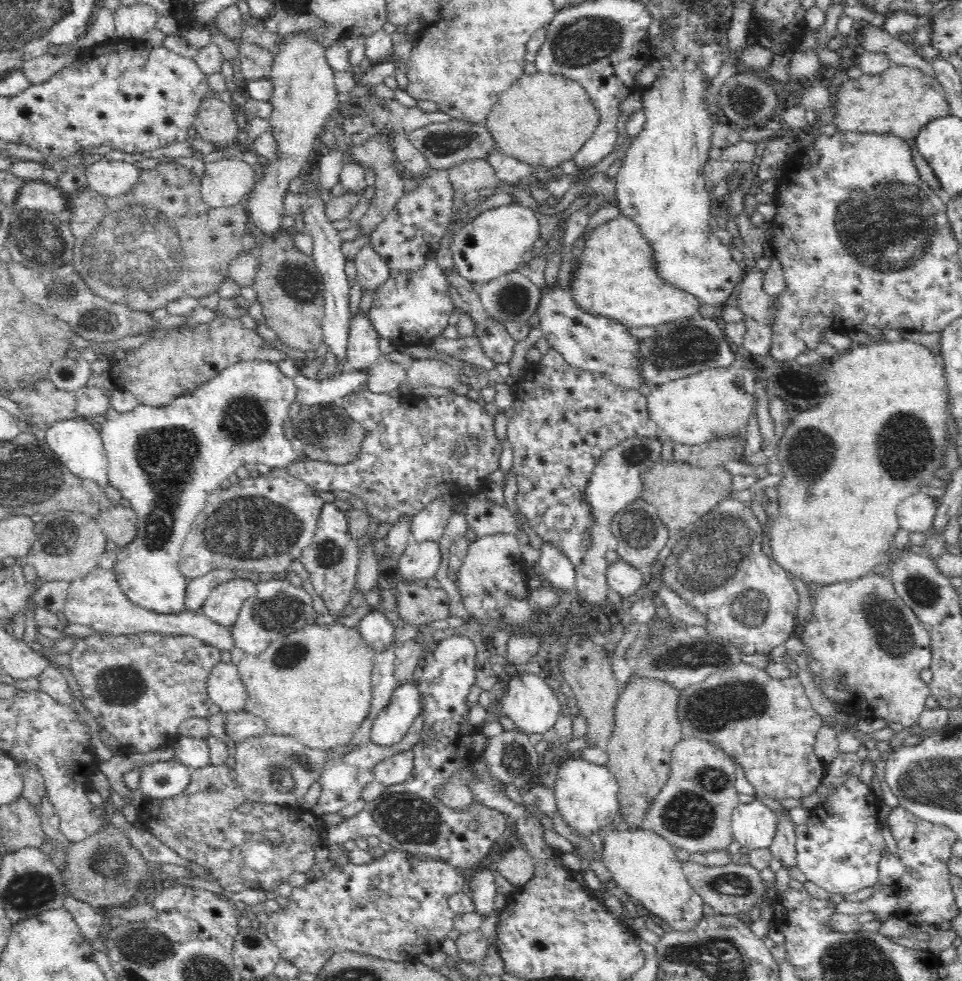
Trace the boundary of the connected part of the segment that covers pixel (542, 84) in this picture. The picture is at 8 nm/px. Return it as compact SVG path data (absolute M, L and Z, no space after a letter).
M534 70L529 74L524 73L508 90L500 93L498 103L488 114L485 124L502 156L513 156L526 164L549 169L562 164L565 160L570 160L594 134L598 121L599 114L579 82L561 74Z

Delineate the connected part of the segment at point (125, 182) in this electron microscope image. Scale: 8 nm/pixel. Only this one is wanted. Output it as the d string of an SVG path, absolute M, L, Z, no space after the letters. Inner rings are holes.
M102 159L89 164L85 171L88 188L105 196L116 198L132 192L140 182L141 170L130 162Z

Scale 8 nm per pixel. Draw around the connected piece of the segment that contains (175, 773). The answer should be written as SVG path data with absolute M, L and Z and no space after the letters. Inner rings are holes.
M178 759L146 763L139 767L139 792L144 798L172 798L188 786L191 769Z

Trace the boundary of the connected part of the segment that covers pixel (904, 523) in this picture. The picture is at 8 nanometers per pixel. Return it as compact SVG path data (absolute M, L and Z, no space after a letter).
M919 490L916 494L905 498L896 509L899 528L909 533L924 533L933 526L937 504L938 501L924 490Z

